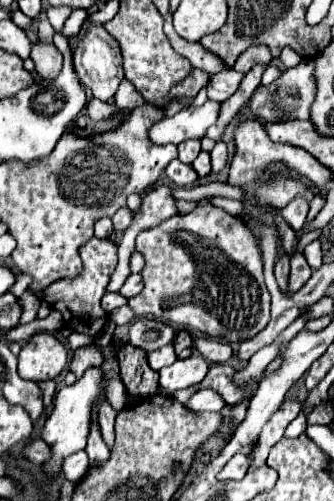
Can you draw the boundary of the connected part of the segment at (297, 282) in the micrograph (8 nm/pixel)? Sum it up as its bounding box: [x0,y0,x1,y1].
[287,253,311,297]

